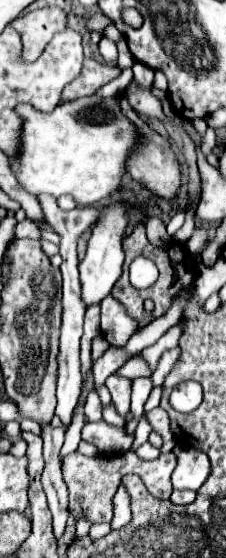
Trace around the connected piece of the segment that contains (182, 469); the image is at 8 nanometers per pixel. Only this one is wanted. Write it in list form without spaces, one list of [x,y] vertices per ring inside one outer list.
[[[176,447],[178,465],[172,473],[174,489],[192,489],[198,491],[210,475],[210,459],[204,451],[194,447]]]

